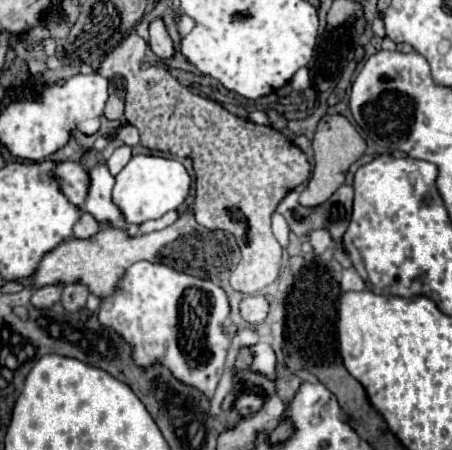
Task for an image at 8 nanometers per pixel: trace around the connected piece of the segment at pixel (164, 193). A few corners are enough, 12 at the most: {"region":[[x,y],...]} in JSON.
{"region":[[137,154],[115,176],[129,224],[179,210],[191,178],[181,162]]}

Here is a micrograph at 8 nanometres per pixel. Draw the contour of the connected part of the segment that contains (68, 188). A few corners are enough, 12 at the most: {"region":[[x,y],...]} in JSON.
{"region":[[63,162],[55,176],[69,202],[81,208],[89,192],[89,170]]}

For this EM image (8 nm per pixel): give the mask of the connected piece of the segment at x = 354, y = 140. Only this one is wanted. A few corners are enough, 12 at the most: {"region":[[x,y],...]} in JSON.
{"region":[[345,116],[315,130],[315,170],[299,196],[319,206],[345,182],[365,140]]}

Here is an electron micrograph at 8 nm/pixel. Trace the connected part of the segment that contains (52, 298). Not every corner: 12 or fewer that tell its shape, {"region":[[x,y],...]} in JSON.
{"region":[[65,284],[39,288],[31,298],[33,306],[49,308],[61,298]]}

